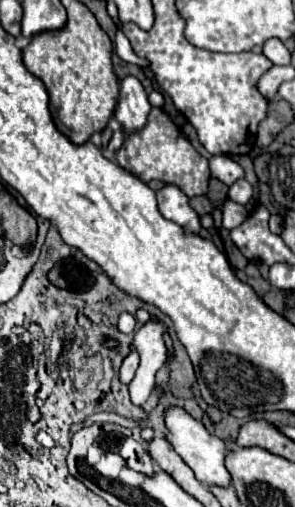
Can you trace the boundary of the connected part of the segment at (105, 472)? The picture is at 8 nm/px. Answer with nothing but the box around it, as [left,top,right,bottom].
[94,452,126,480]

